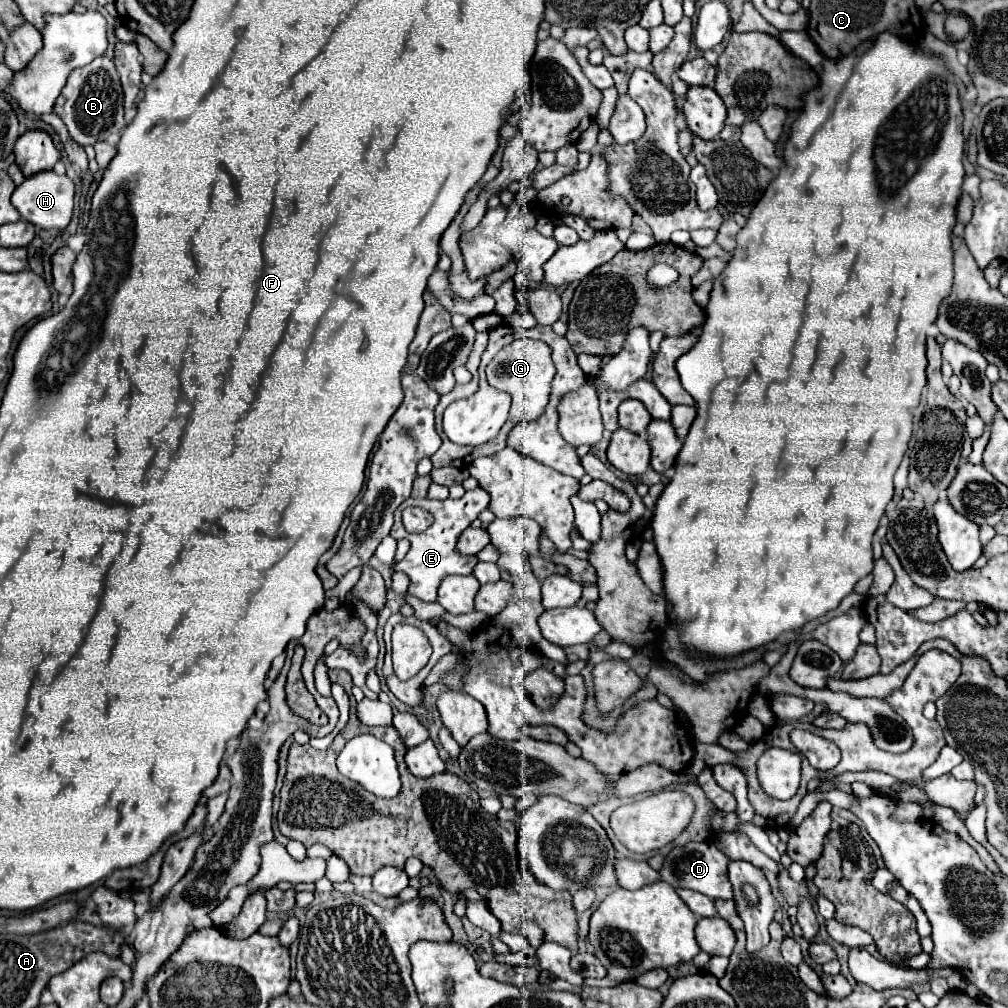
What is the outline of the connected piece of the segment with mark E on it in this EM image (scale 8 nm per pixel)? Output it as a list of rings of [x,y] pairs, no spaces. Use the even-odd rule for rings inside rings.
[[[476,488],[472,492],[466,492],[462,498],[458,500],[430,500],[430,498],[408,498],[404,500],[398,510],[396,510],[396,522],[392,526],[392,532],[390,536],[392,538],[406,538],[410,540],[410,550],[408,550],[408,556],[404,560],[400,560],[394,570],[400,570],[400,572],[406,572],[410,576],[410,588],[408,588],[408,594],[410,596],[416,596],[424,602],[436,602],[436,590],[438,590],[438,584],[444,580],[444,576],[448,574],[472,574],[478,558],[476,556],[464,556],[456,550],[456,542],[458,542],[458,536],[478,518],[478,514],[488,508],[490,504],[490,496],[486,490],[482,488]],[[408,506],[418,506],[418,508],[424,508],[428,510],[432,516],[434,516],[434,522],[430,528],[426,528],[424,532],[418,532],[418,534],[412,534],[404,528],[402,524],[402,510],[408,508]]]

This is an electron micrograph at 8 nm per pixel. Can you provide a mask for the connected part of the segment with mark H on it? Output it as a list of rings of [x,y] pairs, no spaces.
[[[38,172],[30,178],[26,178],[20,186],[16,186],[12,194],[12,204],[16,210],[22,214],[24,220],[30,224],[44,228],[44,230],[64,230],[72,218],[72,208],[74,208],[74,184],[72,180],[64,174],[58,176],[56,172]]]

